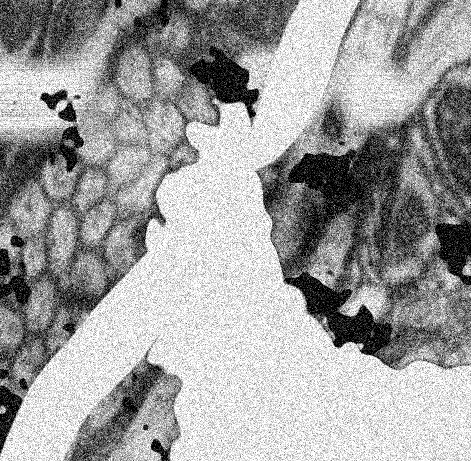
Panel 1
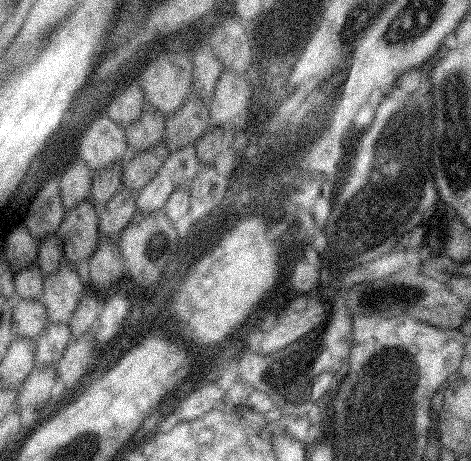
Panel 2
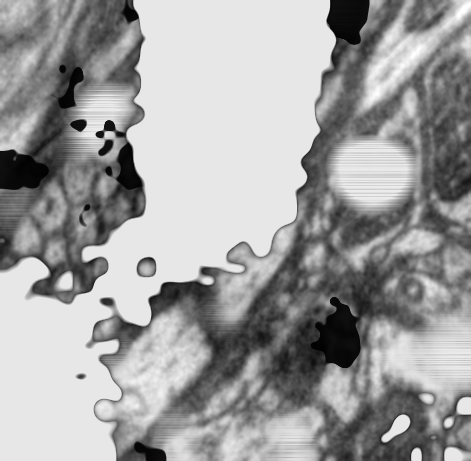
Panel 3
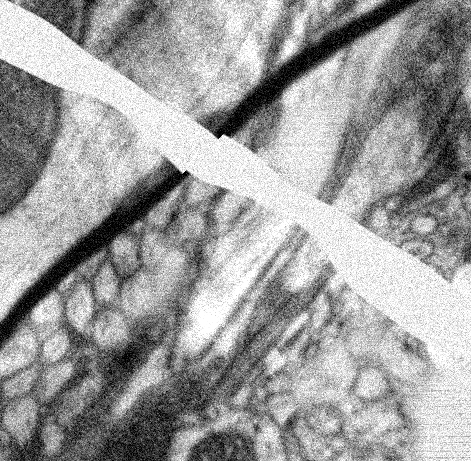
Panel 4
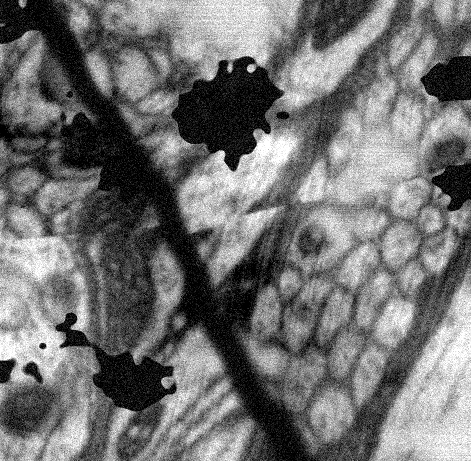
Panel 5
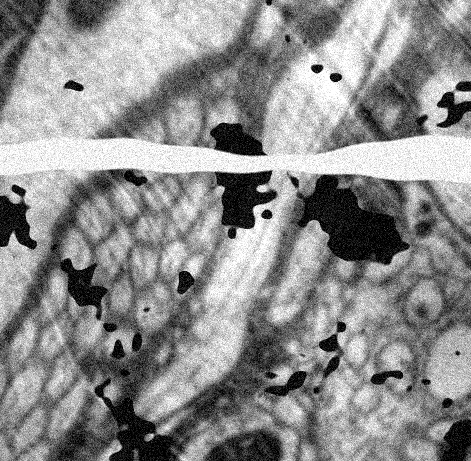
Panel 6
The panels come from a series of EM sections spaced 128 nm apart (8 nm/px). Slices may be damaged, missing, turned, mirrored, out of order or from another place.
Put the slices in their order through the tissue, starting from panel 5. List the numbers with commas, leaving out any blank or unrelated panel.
5, 2, 3, 1, 6, 4

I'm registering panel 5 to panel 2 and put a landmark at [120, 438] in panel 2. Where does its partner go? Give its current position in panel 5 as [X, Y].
[293, 40]

